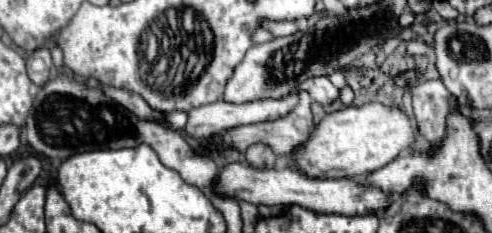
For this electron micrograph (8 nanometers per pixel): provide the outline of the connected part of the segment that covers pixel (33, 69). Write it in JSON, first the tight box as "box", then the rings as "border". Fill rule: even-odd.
{"box":[26,48,52,86],"border":[[[46,48],[36,50],[34,54],[30,54],[30,58],[26,60],[26,68],[28,68],[28,76],[34,84],[42,86],[48,78],[50,78],[50,68],[52,68],[52,60],[50,60],[50,52]]]}

